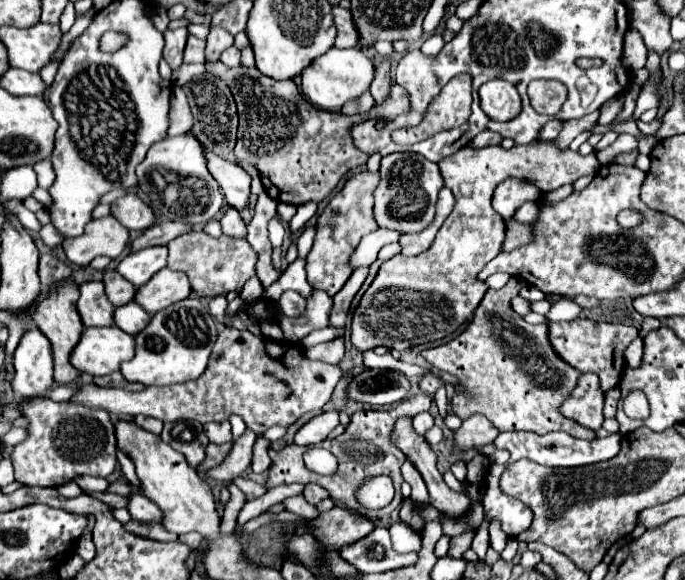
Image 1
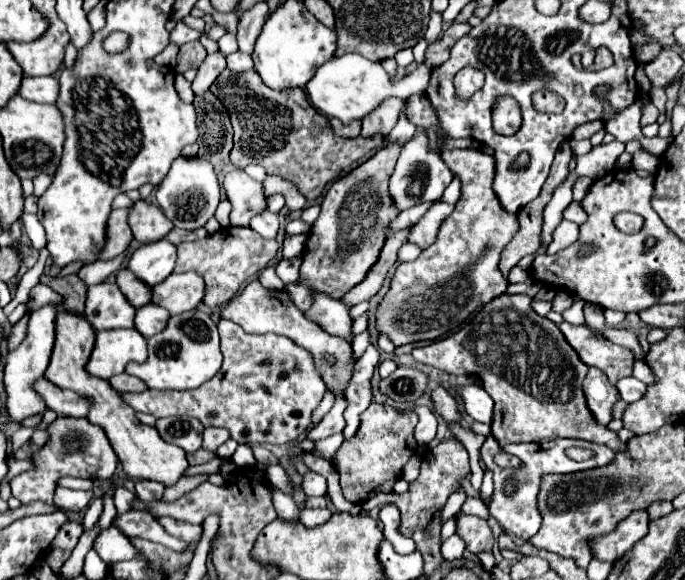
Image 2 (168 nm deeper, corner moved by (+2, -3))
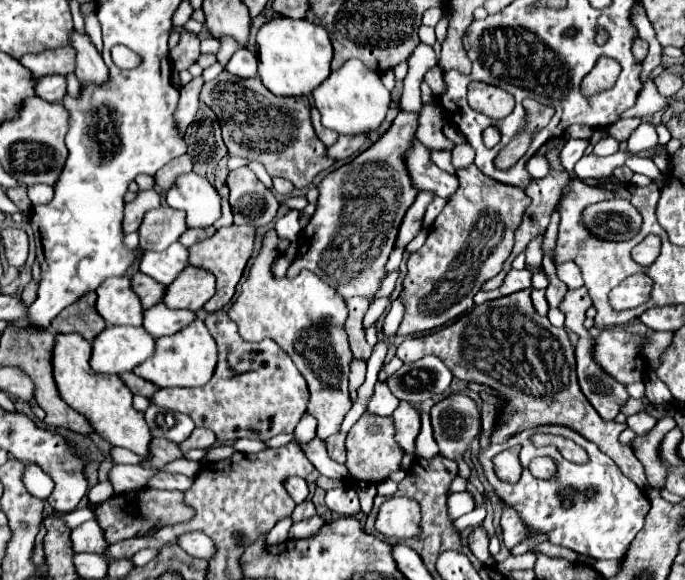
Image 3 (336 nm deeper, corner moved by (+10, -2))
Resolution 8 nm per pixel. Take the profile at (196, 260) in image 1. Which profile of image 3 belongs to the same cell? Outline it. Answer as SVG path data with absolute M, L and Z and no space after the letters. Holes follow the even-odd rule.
M230 225L230 227L222 227L218 229L212 237L194 243L192 247L188 247L188 261L194 267L204 267L210 269L210 273L216 277L216 293L210 301L206 301L204 311L212 313L212 311L220 311L224 305L230 303L236 285L242 277L242 271L248 263L248 259L254 253L254 241L256 241L256 227L252 225Z

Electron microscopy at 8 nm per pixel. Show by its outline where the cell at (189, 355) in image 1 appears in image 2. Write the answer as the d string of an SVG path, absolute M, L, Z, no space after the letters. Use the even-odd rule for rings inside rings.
M188 310L184 314L172 316L172 322L168 322L164 332L148 338L148 360L142 364L130 362L126 372L144 380L148 388L188 390L208 382L220 370L220 366L222 354L216 322L202 310Z

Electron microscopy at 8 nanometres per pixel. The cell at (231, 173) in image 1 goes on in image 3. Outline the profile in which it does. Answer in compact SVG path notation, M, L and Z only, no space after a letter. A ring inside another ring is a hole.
M250 169L230 171L226 185L230 189L230 205L236 225L264 227L272 223L278 211L278 201Z

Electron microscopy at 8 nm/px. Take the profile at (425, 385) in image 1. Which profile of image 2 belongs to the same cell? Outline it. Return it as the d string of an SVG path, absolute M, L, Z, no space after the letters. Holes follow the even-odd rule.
M436 388L432 392L432 402L434 402L436 412L444 418L446 424L456 424L456 422L462 420L462 414L458 410L458 402L456 402L456 398L448 390Z

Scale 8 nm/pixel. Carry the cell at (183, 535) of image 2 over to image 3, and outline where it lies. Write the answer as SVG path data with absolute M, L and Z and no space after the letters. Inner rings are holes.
M192 531L192 533L180 535L178 545L180 545L188 555L202 557L202 559L210 559L212 553L214 553L214 543L212 543L212 539L206 537L204 533L200 533L200 531Z

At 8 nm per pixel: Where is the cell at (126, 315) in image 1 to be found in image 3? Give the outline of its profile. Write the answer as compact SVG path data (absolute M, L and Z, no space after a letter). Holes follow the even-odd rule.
M158 303L150 309L144 309L142 327L156 339L156 337L164 337L180 331L192 319L196 319L194 311L186 311L186 309L174 311L174 309L168 309L164 303Z

